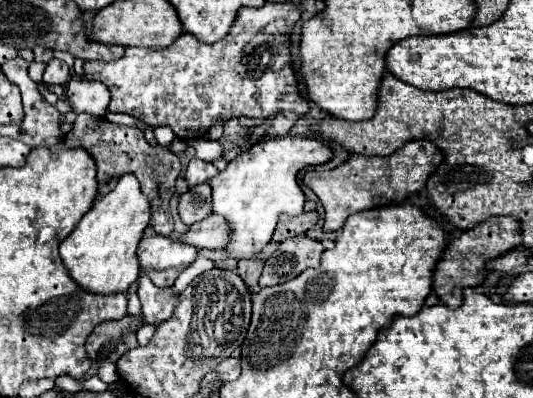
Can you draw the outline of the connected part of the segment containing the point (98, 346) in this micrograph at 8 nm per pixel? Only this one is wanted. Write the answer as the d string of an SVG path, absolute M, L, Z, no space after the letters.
M125 315L121 321L105 321L105 323L97 325L95 331L87 337L87 343L85 343L89 359L95 361L101 355L105 355L107 361L115 363L127 351L127 347L121 341L123 329L137 325L137 321L139 321L139 317Z

